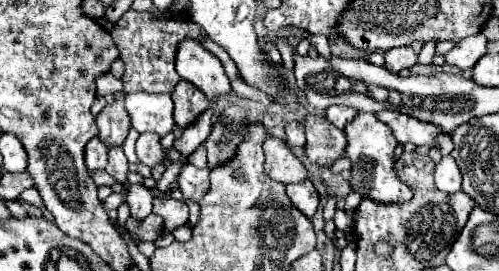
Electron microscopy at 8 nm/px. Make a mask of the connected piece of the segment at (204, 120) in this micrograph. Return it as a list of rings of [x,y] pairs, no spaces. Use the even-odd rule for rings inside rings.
[[[210,100],[210,108],[204,110],[190,126],[184,128],[182,138],[174,142],[174,148],[176,148],[180,154],[184,154],[184,156],[192,154],[192,152],[206,140],[206,136],[210,134],[210,124],[212,124],[210,118],[212,118],[212,114],[214,114],[214,108],[216,108],[216,100]]]

